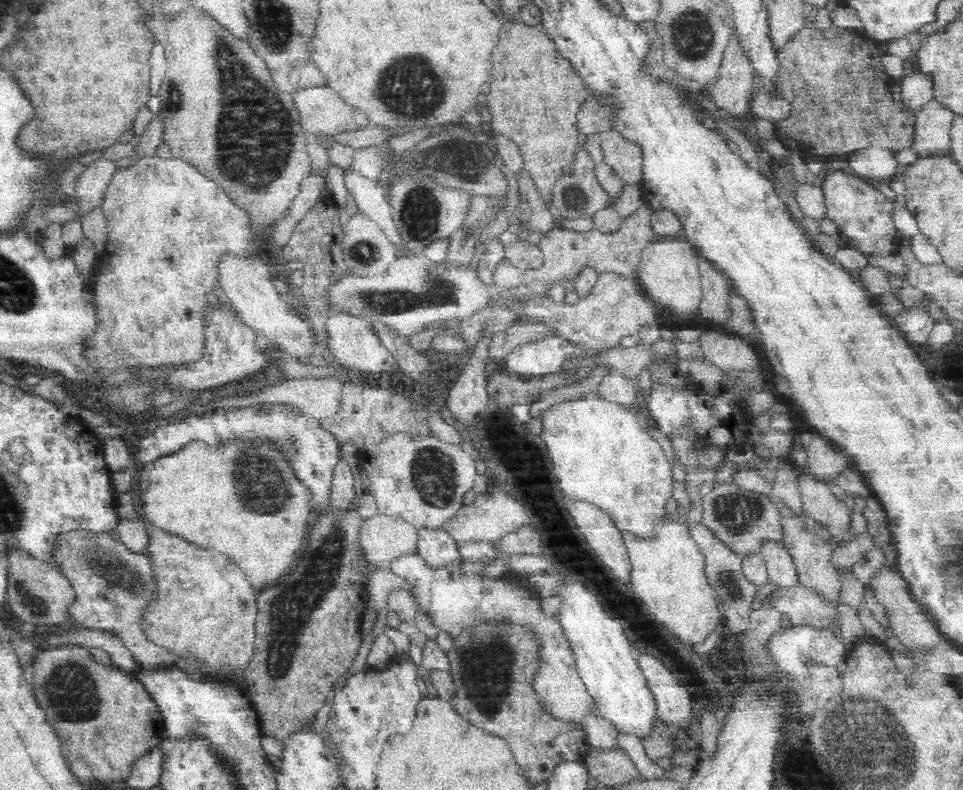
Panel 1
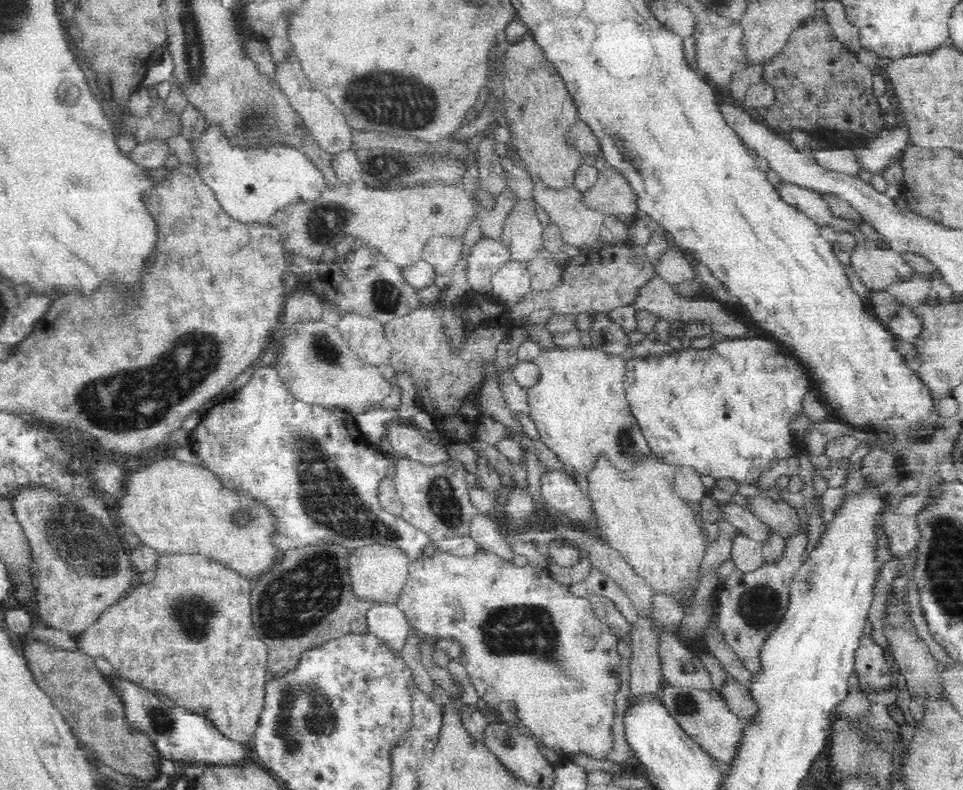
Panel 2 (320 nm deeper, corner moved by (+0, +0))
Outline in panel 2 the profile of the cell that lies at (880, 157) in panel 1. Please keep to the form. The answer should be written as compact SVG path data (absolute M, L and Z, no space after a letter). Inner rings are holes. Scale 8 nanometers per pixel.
M844 146L842 148L831 148L827 150L820 150L812 154L816 158L817 163L825 169L841 172L847 175L857 176L864 165L860 163L858 155L854 153L854 148Z

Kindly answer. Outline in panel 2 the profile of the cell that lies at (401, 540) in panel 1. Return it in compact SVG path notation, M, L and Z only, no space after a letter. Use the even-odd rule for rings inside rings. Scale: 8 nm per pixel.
M371 544L353 548L350 556L350 575L354 592L364 599L374 599L378 603L395 604L404 586L411 560L402 548L388 544Z

